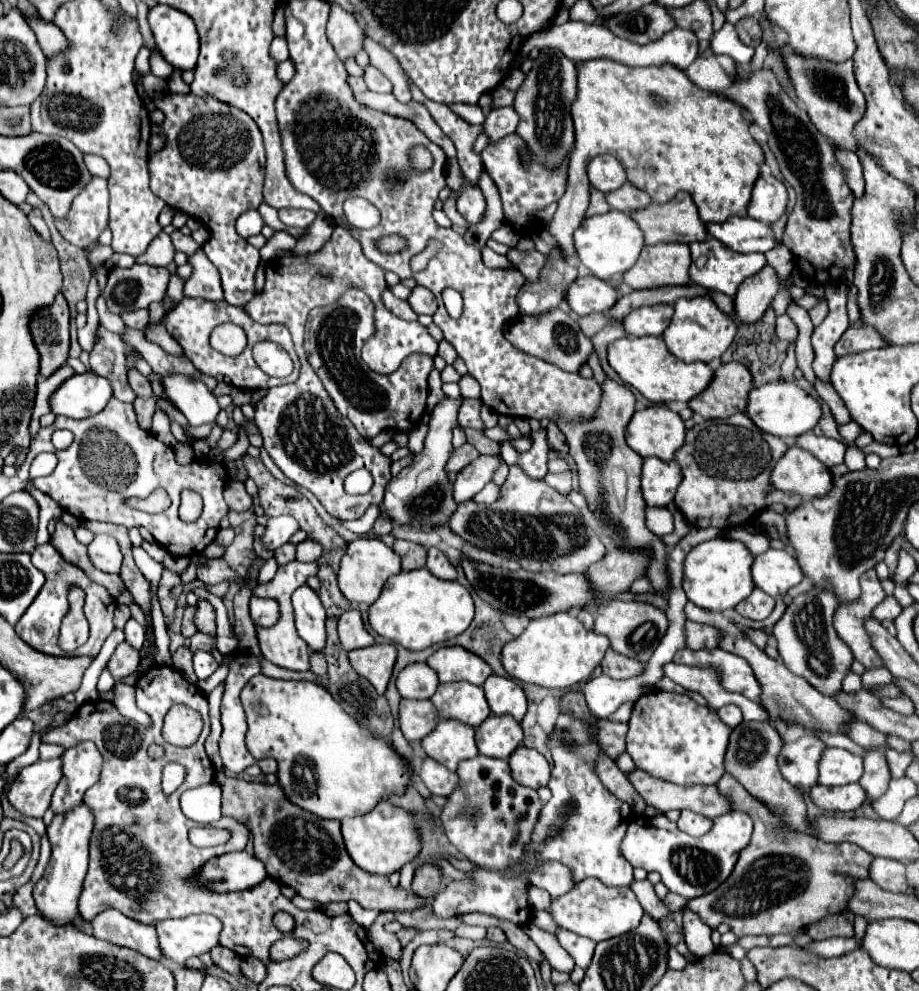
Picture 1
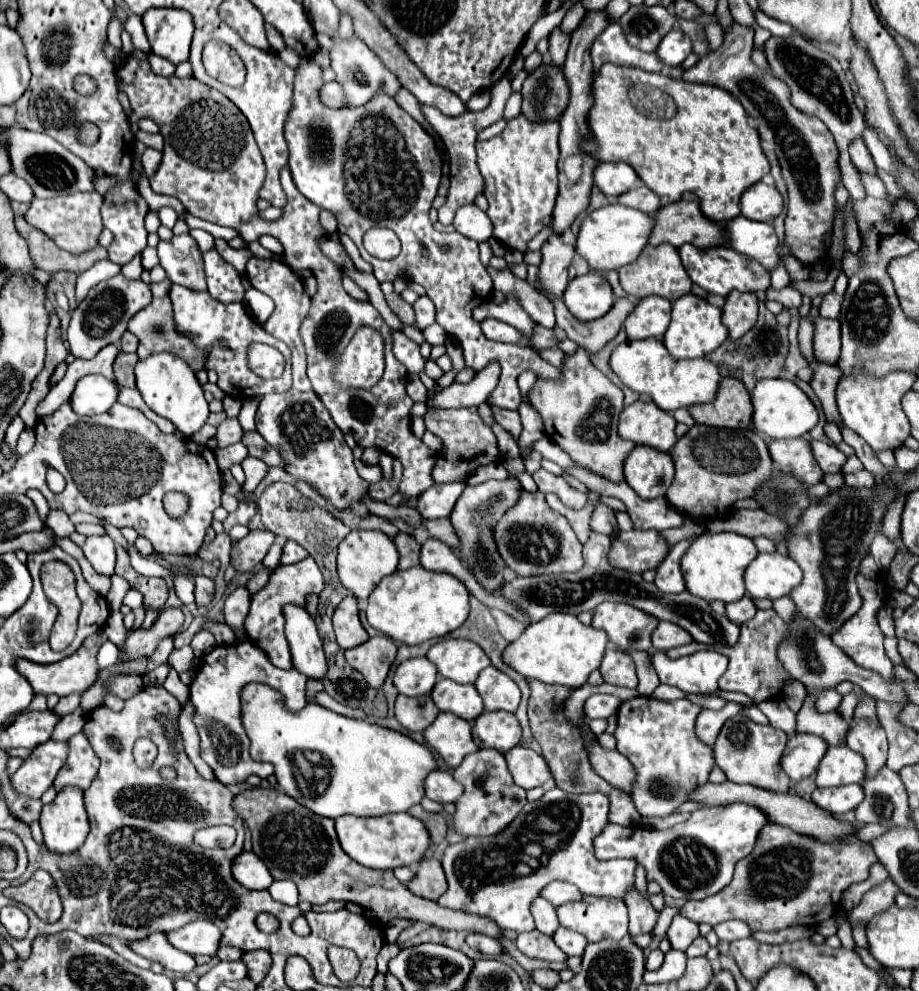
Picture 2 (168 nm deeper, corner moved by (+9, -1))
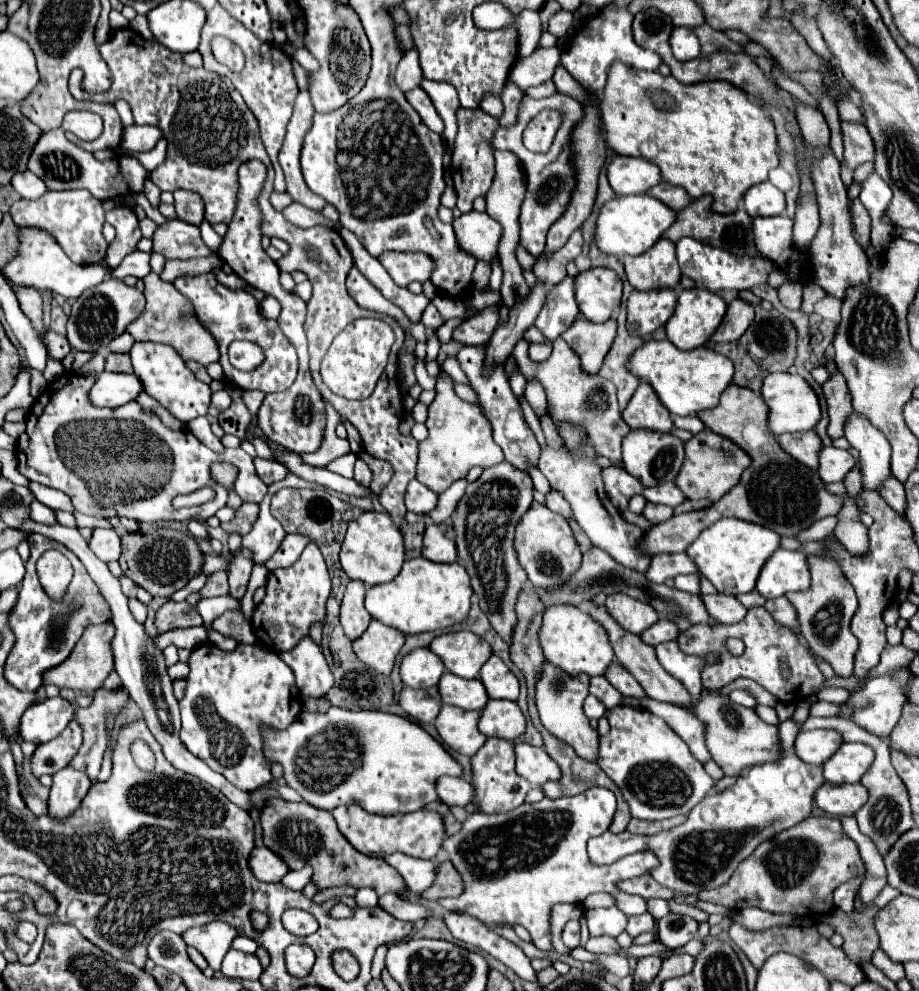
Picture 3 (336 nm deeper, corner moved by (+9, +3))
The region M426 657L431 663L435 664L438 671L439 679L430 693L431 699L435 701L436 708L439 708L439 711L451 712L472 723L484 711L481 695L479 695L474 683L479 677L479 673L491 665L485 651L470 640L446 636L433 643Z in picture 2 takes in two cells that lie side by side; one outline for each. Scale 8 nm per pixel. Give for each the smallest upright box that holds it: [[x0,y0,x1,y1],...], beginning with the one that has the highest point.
[[426,636,491,684],[430,678,484,723]]

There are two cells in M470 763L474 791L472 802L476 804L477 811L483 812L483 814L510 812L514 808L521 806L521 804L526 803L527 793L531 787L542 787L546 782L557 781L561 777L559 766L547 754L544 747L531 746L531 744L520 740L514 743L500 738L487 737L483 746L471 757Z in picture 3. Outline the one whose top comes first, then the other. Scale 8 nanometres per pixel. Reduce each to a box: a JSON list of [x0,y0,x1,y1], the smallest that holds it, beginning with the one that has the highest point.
[[470,737,532,814],[514,740,561,787]]

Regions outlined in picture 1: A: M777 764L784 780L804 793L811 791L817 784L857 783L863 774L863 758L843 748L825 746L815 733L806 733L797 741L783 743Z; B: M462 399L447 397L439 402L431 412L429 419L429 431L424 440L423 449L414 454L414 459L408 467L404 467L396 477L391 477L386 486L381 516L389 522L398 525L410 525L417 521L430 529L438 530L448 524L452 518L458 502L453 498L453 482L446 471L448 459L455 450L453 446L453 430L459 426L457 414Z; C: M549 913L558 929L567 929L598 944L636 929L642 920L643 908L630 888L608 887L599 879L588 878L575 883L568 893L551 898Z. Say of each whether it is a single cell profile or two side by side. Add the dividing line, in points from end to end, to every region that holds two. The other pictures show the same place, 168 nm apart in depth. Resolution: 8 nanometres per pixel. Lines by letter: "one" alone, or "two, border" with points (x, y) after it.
A: two, border (825, 746), (817, 765), (818, 783)
B: one
C: one

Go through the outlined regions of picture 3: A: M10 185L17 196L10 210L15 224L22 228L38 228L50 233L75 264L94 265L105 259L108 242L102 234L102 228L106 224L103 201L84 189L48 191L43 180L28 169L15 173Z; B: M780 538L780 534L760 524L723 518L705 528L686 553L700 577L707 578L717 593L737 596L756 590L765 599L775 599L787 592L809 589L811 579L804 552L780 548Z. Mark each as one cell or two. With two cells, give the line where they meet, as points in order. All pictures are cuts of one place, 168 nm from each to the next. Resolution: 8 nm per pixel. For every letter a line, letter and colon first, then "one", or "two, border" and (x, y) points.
A: two, border (48, 191), (45, 191), (37, 199), (17, 198)
B: two, border (779, 546), (760, 568), (754, 589)

